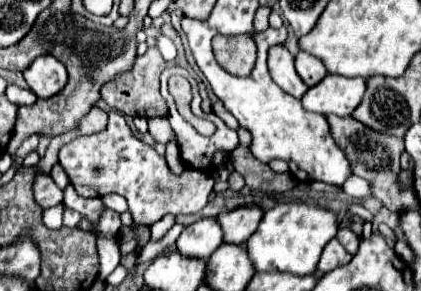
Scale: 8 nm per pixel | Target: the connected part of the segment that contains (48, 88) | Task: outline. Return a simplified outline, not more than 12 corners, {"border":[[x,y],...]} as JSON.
{"border":[[39,56],[23,72],[39,98],[67,84],[67,70],[55,56]]}

